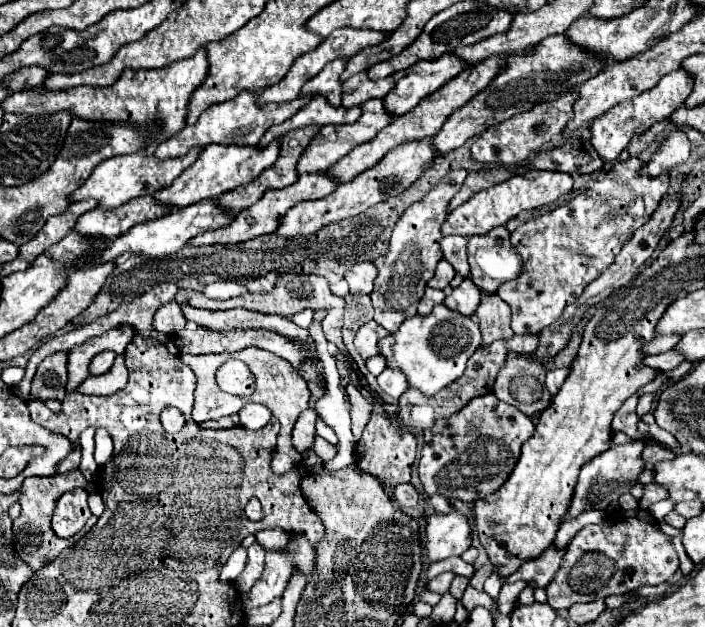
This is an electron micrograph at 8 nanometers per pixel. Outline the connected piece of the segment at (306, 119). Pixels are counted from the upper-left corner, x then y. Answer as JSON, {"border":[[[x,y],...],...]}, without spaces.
{"border":[[[315,96],[309,104],[305,104],[301,110],[297,110],[289,120],[285,120],[283,124],[271,126],[265,136],[261,138],[261,142],[257,144],[259,148],[269,146],[273,140],[285,136],[291,130],[297,128],[305,128],[305,126],[327,126],[327,124],[343,124],[343,116],[345,110],[341,108],[333,108],[325,102],[325,98]]]}

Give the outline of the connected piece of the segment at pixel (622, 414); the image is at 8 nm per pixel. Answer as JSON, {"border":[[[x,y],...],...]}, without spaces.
{"border":[[[635,394],[635,396],[631,396],[631,398],[623,404],[621,410],[617,410],[617,414],[615,414],[615,418],[613,418],[613,426],[611,426],[613,432],[617,432],[617,430],[619,430],[619,432],[625,432],[627,436],[631,436],[631,438],[635,438],[635,440],[639,440],[639,438],[649,438],[649,434],[641,434],[641,432],[637,430],[637,422],[639,422],[639,418],[637,418],[637,414],[635,414],[637,400],[639,400],[639,396]]]}

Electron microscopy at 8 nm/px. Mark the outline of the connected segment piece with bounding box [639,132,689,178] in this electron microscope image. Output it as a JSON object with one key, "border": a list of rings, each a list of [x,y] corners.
{"border":[[[671,132],[669,138],[659,146],[659,150],[653,154],[653,158],[639,170],[641,176],[661,176],[663,172],[669,172],[675,166],[685,164],[689,158],[689,140],[683,132]]]}

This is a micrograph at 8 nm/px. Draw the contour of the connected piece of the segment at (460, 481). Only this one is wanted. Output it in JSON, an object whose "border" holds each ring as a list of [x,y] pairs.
{"border":[[[485,394],[481,398],[473,398],[473,402],[469,402],[465,406],[465,410],[437,420],[433,428],[425,430],[425,444],[421,450],[421,460],[419,460],[419,480],[425,488],[425,492],[431,494],[441,494],[445,498],[457,498],[463,502],[475,502],[491,492],[495,492],[505,478],[509,478],[519,454],[521,454],[521,446],[525,440],[531,438],[535,430],[535,420],[531,420],[529,416],[525,416],[523,412],[519,412],[515,406],[509,406],[505,402],[501,402],[495,394]]]}

